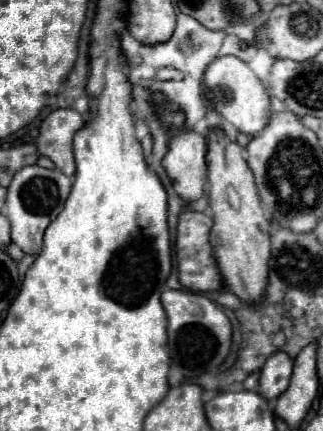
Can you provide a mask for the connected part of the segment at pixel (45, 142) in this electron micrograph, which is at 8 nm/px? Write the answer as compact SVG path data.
M55 109L51 111L41 127L37 149L41 155L49 157L59 171L67 177L75 175L75 157L73 157L73 137L83 129L85 119L73 109Z

